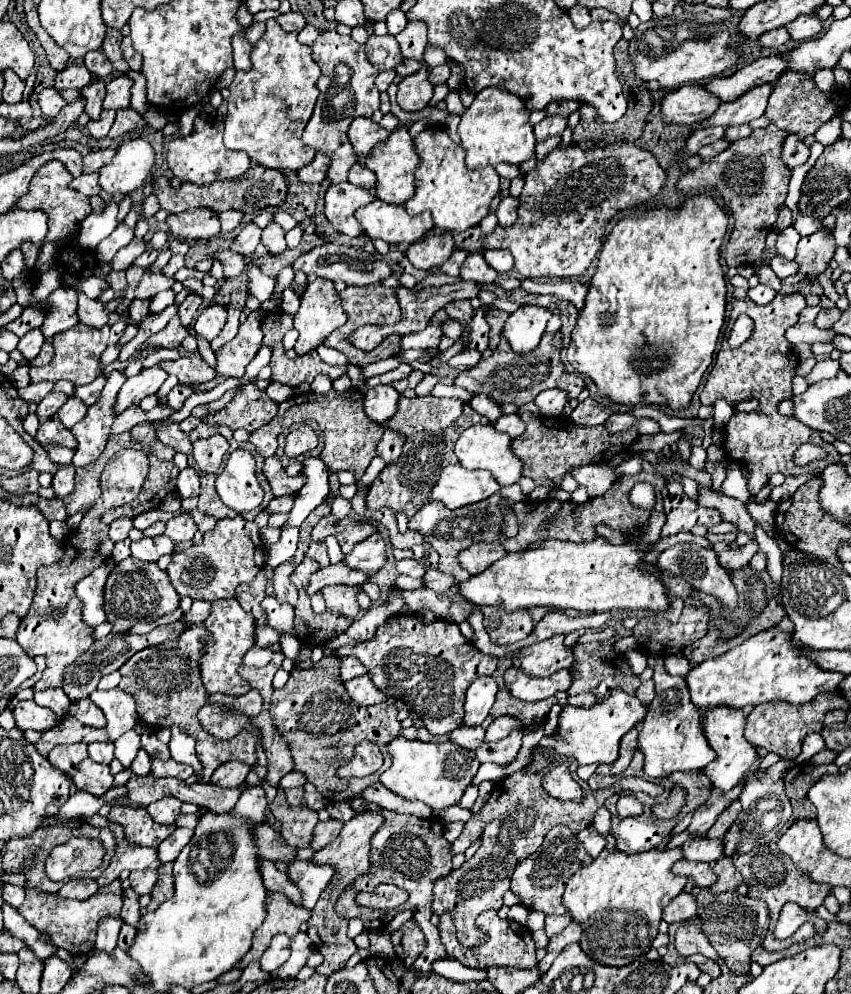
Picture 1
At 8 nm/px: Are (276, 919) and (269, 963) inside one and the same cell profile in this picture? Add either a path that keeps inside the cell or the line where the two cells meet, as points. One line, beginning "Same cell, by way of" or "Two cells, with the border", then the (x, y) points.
Two cells, with the border (260, 960), (275, 935), (285, 934), (290, 938)

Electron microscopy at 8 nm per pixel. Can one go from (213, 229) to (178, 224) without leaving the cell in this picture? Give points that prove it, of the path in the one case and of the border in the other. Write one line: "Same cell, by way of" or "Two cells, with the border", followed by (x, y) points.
Same cell, by way of (195, 230)

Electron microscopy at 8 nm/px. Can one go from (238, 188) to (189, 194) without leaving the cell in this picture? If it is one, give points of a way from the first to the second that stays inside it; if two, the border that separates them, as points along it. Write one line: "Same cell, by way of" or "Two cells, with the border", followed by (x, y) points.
Same cell, by way of (212, 194)

